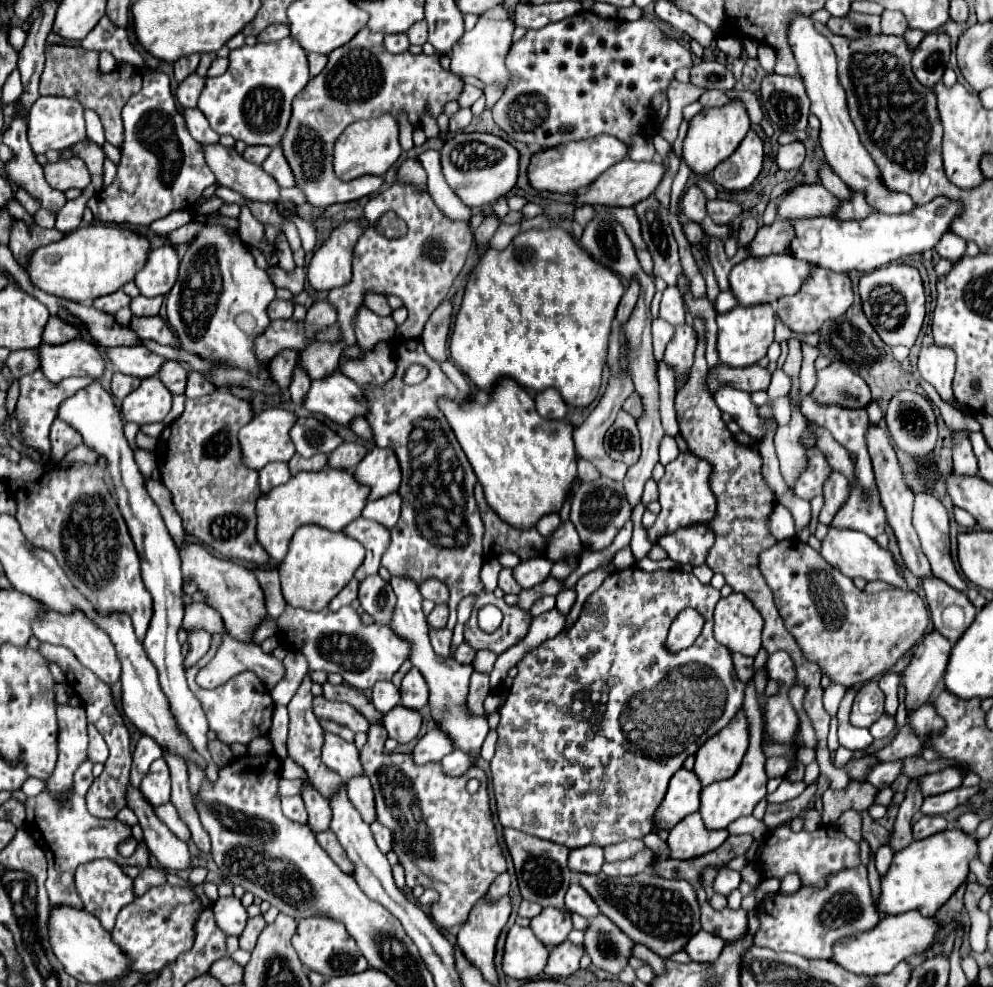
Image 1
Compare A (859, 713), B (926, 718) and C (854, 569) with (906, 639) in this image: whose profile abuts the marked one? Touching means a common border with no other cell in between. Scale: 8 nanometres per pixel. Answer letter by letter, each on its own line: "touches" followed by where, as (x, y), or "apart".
A: touches (868, 682)
B: apart
C: touches (834, 567)

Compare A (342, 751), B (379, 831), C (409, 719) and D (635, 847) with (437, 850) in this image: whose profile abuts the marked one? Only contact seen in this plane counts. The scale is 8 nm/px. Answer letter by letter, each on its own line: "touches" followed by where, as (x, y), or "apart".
A: touches (360, 762)
B: touches (389, 829)
C: touches (384, 728)
D: apart

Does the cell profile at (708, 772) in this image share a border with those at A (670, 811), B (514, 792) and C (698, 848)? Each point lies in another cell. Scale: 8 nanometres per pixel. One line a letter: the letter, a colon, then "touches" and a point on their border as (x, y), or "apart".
A: touches (698, 777)
B: touches (718, 731)
C: apart

